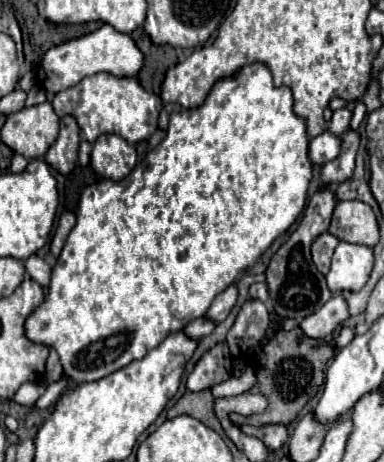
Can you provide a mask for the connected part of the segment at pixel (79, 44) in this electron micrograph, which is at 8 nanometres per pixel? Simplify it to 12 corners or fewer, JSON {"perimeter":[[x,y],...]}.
{"perimeter":[[102,24],[50,48],[38,84],[56,94],[84,76],[136,76],[144,54]]}

